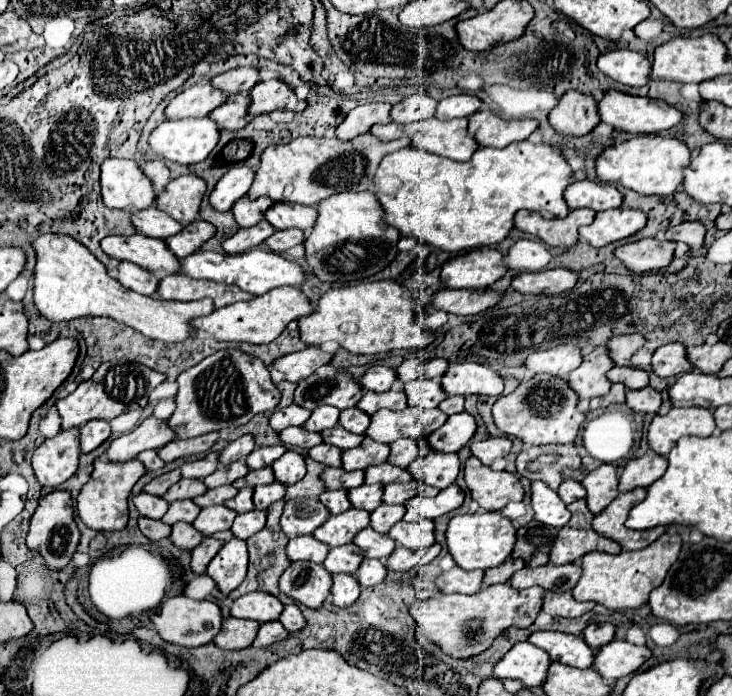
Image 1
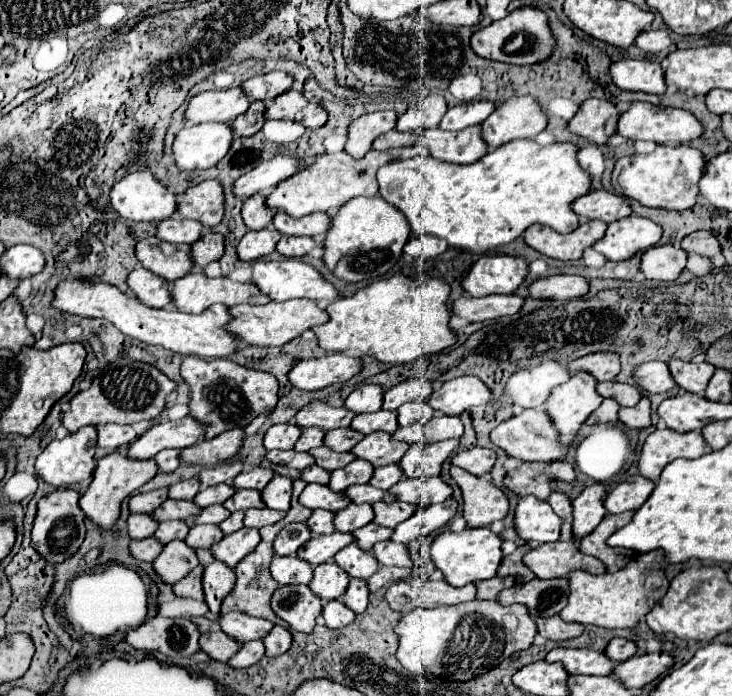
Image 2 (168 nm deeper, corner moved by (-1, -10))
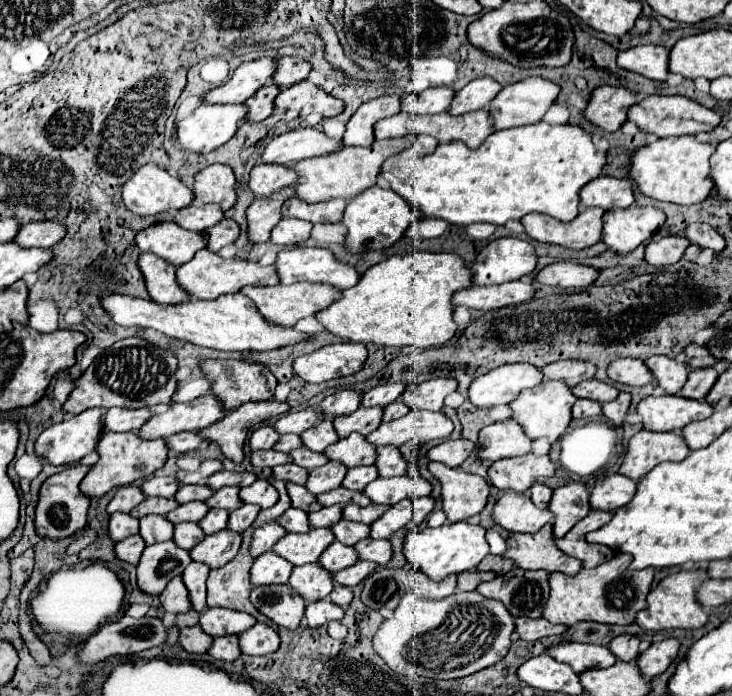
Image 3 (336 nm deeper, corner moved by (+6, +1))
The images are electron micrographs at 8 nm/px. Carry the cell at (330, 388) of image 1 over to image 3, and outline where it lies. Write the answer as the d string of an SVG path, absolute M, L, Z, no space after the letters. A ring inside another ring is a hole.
M308 407L308 409L302 409L302 411L294 411L294 413L286 413L282 415L272 427L276 429L276 433L280 435L286 435L286 433L304 433L306 429L310 429L314 423L318 421L318 413Z

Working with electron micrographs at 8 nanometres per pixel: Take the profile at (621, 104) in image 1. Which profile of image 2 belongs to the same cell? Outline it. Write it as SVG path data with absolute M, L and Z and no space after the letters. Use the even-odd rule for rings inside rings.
M631 102L629 110L625 110L617 124L617 134L629 138L629 140L653 140L657 144L669 144L669 142L689 142L699 138L703 132L699 120L681 108L665 108L665 106L653 106L647 102Z

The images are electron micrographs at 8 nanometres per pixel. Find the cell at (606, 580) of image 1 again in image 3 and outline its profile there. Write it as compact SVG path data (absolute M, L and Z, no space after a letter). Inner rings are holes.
M620 553L594 569L582 569L574 577L568 577L564 573L552 573L548 579L550 581L550 599L544 607L542 617L554 625L560 623L566 627L572 627L578 621L596 621L596 623L604 623L604 625L634 623L636 613L640 609L644 609L644 605L646 605L646 595L652 585L654 569L630 571L628 569L630 561L632 561L632 555Z

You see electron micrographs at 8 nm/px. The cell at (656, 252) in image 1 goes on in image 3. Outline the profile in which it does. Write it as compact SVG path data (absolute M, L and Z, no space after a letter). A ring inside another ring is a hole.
M668 235L668 237L662 237L660 241L650 241L646 245L646 261L656 267L672 265L680 261L688 245L690 241L680 235Z

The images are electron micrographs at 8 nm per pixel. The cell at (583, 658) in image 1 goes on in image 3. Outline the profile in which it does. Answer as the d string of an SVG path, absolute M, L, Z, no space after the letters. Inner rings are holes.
M560 643L548 649L556 661L568 663L576 673L584 673L586 669L596 667L612 667L616 663L616 655L602 645L588 645L588 643Z

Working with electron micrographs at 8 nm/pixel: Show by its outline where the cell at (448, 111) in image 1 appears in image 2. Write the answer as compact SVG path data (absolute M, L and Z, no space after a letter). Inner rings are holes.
M475 100L475 102L459 104L459 106L453 106L453 108L447 110L439 128L443 128L443 130L463 130L467 126L481 124L493 110L495 110L493 102L487 102L487 100Z

